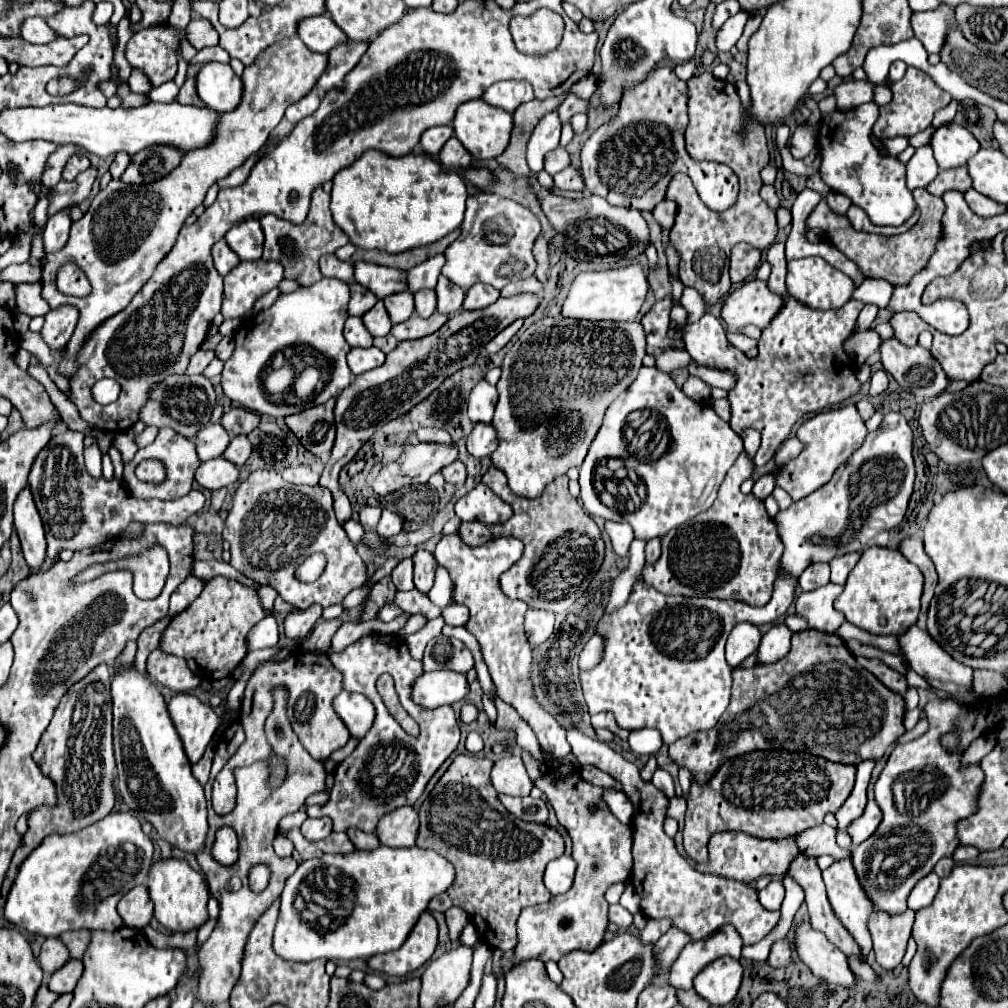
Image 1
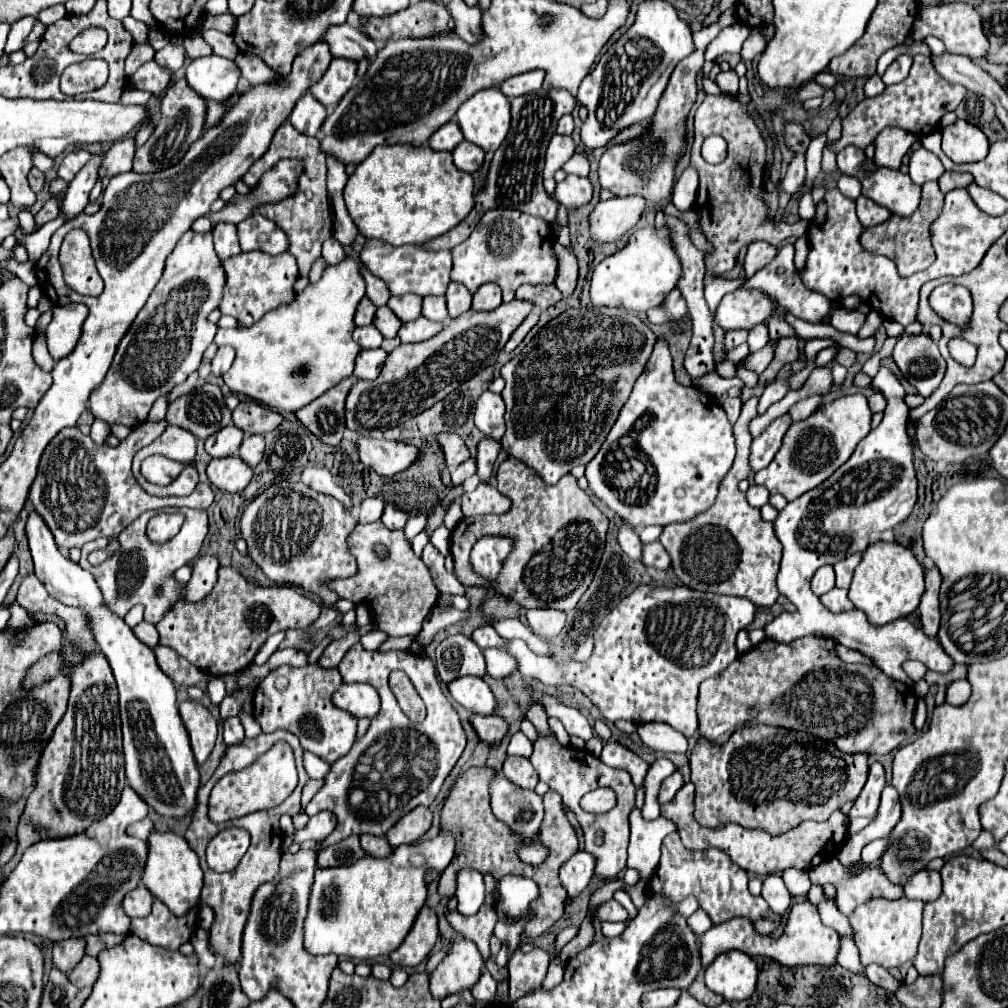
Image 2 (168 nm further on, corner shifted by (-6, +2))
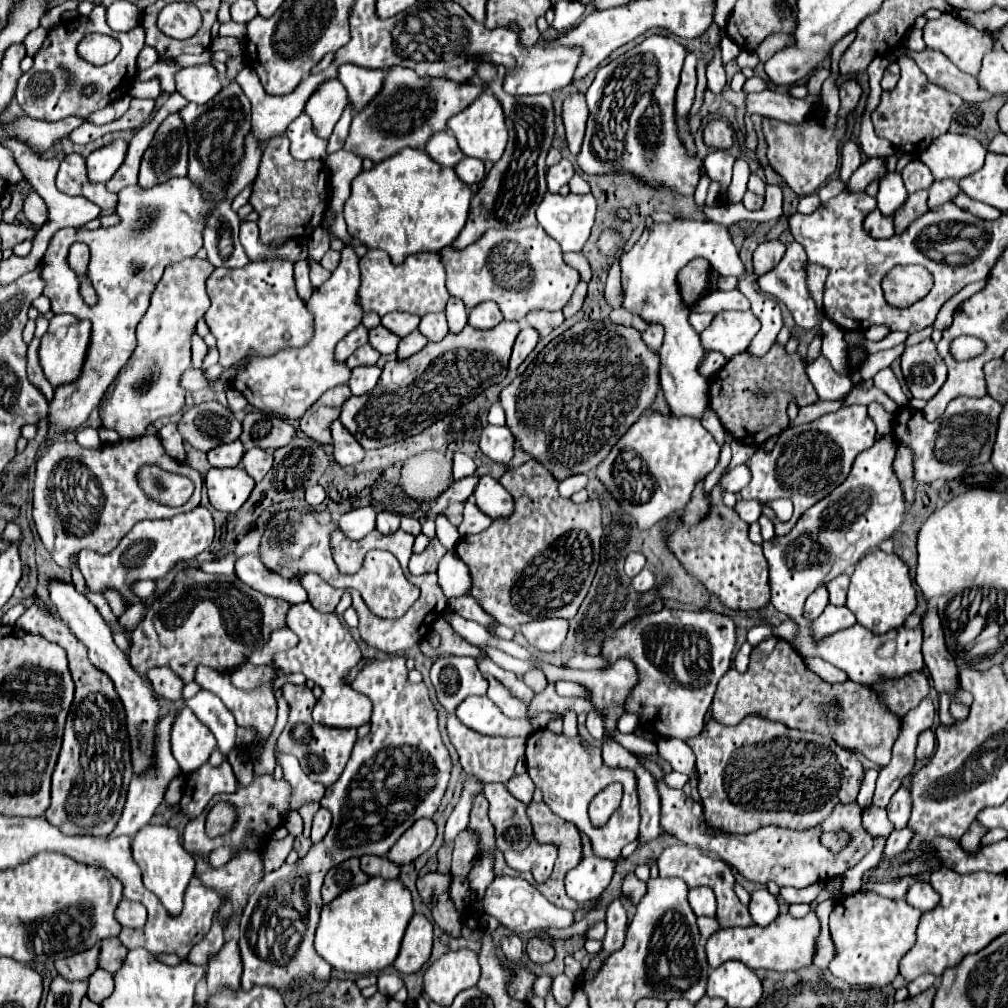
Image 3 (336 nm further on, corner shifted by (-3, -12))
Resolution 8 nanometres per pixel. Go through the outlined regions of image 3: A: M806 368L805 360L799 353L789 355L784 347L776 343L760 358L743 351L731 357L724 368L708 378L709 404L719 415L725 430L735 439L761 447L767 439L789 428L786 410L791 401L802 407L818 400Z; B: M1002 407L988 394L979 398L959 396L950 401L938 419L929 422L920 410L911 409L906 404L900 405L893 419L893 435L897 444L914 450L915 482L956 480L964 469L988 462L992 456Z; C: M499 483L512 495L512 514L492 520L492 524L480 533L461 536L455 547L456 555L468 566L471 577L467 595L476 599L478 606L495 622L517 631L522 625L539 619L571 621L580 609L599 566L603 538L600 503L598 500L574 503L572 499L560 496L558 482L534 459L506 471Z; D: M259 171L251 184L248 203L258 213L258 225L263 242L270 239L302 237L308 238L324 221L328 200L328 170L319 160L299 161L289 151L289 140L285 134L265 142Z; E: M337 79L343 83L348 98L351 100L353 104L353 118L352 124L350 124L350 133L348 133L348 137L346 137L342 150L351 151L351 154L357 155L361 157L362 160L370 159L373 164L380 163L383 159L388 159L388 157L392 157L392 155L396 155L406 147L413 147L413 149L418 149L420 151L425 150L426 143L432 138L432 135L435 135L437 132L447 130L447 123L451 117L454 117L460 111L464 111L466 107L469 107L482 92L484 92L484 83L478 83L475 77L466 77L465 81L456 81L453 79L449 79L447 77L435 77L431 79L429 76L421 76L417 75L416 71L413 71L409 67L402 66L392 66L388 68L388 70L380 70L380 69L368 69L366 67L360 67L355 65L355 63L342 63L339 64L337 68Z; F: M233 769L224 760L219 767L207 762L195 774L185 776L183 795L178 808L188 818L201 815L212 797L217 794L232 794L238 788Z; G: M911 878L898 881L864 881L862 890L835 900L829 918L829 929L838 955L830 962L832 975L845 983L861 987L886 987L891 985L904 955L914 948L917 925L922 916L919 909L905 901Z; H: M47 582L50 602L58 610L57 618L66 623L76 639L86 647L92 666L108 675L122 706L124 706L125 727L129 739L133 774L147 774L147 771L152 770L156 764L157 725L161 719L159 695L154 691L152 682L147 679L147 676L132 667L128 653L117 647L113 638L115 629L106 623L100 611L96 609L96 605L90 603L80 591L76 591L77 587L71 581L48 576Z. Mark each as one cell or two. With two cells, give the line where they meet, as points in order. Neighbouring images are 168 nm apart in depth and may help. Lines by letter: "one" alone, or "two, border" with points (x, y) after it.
A: one
B: one
C: one
D: one
E: two, border (385, 70), (379, 90), (354, 113)
F: one
G: two, border (861, 890), (870, 891), (888, 898), (904, 898)
H: one

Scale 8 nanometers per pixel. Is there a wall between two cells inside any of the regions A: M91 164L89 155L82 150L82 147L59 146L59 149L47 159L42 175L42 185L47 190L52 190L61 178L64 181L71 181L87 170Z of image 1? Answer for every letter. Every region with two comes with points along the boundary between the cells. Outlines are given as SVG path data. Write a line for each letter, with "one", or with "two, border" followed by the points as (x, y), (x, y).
A: two, border (85, 154), (74, 153), (64, 164), (61, 171), (62, 177)

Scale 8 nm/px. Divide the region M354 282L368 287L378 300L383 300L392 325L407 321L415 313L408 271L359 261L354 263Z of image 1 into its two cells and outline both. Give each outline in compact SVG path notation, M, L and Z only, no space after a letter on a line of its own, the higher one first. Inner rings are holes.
M364 261L354 263L354 282L368 287L378 300L383 300L392 293L410 291L408 271Z
M413 292L392 293L383 299L392 325L407 321L415 313Z

